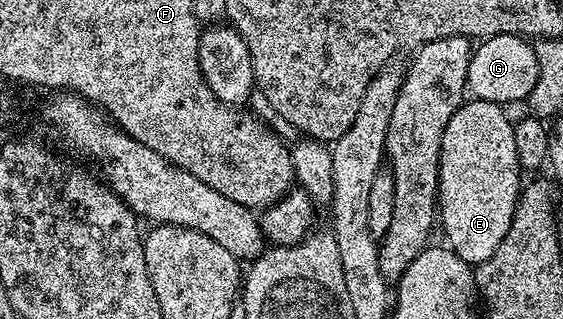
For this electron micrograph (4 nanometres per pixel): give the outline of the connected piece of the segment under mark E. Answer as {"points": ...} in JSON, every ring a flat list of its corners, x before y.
{"points":[[464,100,457,112,449,119,445,135,439,148,439,204,437,219,441,224,441,233,447,236,446,244,469,266,477,266,505,239,509,223,513,223,515,208,521,192,521,166,517,155,517,139,512,118,507,118,508,110,497,103,488,101]]}

